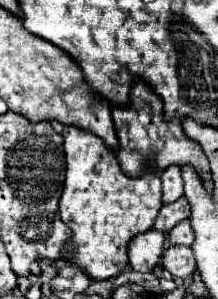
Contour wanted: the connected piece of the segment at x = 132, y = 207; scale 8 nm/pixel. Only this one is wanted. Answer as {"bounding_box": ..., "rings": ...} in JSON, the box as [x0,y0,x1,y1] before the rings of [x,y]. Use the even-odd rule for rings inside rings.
{"bounding_box":[59,126,163,282],"rings":[[[65,126],[63,138],[67,176],[59,200],[59,214],[61,220],[71,228],[71,238],[65,242],[61,258],[67,264],[79,266],[91,280],[99,282],[115,278],[129,264],[129,240],[151,230],[163,206],[159,172],[147,168],[143,176],[129,178],[101,138],[73,126]]]}

